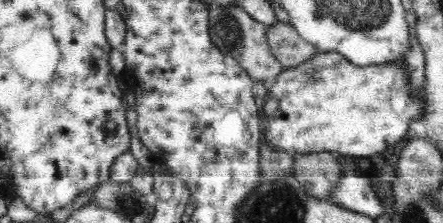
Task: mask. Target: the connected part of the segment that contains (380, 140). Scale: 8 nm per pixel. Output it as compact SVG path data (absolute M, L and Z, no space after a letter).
M317 52L309 60L291 67L279 73L275 78L275 84L268 87L267 96L265 96L265 106L263 106L263 120L261 120L261 128L265 130L265 138L267 143L275 150L285 153L317 153L317 152L337 152L339 154L347 154L347 156L369 157L373 154L381 154L385 150L393 146L398 146L406 141L410 123L422 117L426 108L424 91L411 91L409 85L409 70L403 61L391 61L388 63L379 63L374 65L359 66L351 63L339 52Z

